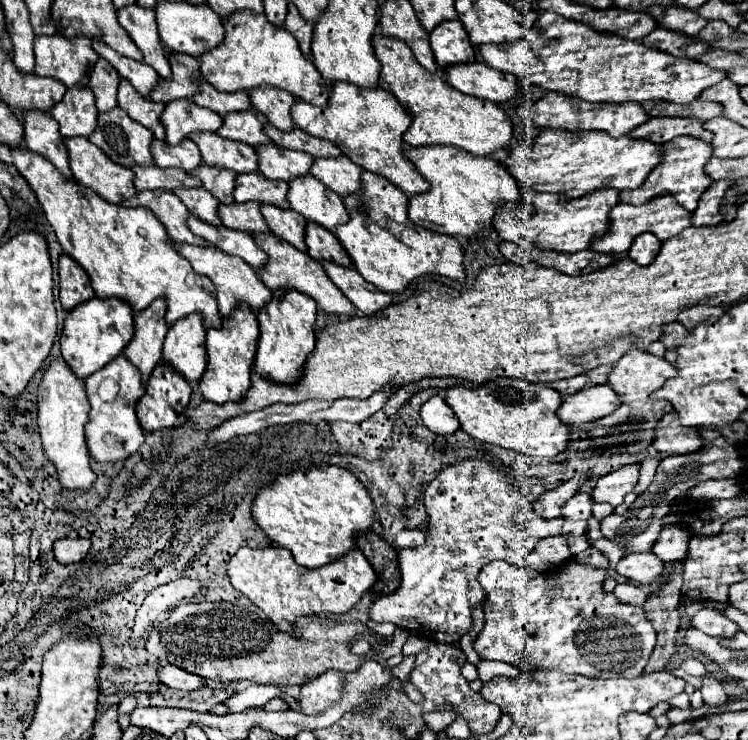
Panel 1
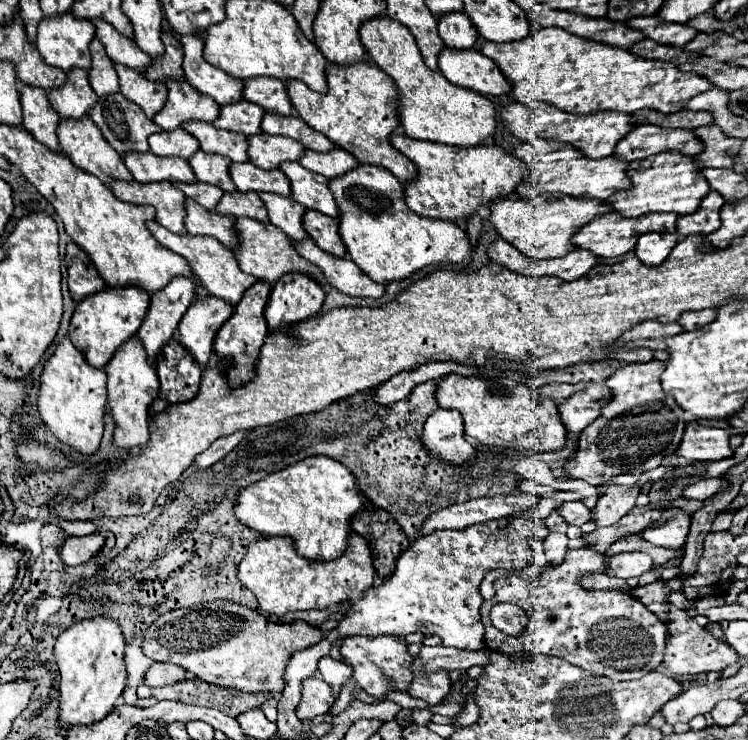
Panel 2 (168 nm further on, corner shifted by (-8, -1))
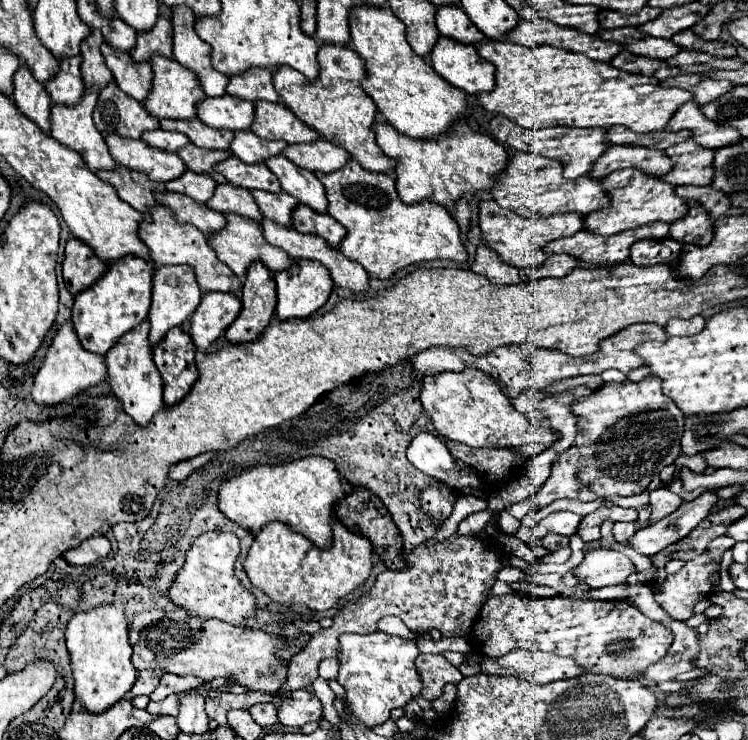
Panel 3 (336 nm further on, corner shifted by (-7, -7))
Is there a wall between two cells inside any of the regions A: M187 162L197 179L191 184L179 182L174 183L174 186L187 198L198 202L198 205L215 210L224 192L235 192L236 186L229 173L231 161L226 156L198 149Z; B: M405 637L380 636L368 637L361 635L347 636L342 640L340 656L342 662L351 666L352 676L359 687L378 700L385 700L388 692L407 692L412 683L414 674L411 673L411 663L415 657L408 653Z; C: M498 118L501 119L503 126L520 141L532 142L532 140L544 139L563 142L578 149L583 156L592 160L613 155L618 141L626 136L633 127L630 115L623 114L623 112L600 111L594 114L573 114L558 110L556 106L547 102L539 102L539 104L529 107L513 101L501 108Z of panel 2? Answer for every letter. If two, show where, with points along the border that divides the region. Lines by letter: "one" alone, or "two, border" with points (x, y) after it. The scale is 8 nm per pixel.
A: two, border (196, 179), (217, 185), (224, 191)
B: one
C: one

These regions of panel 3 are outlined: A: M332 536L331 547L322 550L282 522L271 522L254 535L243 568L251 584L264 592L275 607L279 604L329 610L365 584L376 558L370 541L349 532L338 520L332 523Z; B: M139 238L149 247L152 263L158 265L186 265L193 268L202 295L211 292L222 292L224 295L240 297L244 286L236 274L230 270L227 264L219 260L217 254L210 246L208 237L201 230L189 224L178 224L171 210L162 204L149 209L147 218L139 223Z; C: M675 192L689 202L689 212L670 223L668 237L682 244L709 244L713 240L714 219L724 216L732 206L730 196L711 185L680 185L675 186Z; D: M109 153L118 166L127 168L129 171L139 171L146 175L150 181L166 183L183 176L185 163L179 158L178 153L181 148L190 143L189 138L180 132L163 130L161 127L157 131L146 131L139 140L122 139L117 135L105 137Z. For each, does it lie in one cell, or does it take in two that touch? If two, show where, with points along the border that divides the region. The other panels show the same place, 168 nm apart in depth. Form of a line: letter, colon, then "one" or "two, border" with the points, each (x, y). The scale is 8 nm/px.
A: one
B: one
C: two, border (689, 203), (696, 200), (714, 218)
D: two, border (139, 139), (158, 150), (177, 153)

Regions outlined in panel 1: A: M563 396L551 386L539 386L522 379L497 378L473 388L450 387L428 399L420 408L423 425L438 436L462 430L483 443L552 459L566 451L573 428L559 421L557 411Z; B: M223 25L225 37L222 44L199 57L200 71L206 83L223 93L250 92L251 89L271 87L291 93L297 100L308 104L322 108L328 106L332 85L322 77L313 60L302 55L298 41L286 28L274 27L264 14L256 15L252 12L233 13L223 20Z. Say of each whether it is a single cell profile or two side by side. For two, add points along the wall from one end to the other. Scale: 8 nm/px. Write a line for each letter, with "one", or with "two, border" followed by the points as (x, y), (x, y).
A: two, border (442, 394), (445, 403), (455, 414), (461, 427)
B: one

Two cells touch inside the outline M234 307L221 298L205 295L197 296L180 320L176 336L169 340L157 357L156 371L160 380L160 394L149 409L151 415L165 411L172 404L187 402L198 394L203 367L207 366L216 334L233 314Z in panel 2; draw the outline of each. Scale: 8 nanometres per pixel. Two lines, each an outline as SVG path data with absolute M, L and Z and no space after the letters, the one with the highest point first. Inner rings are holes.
M209 295L197 296L180 320L175 336L177 343L183 346L183 349L191 354L191 357L194 357L201 367L207 366L210 355L213 353L216 334L224 326L226 320L232 316L233 310L234 307L230 305L230 302L223 301L221 298Z
M174 337L157 357L156 371L160 394L149 409L151 415L165 411L172 404L187 402L198 394L203 367L187 353Z

